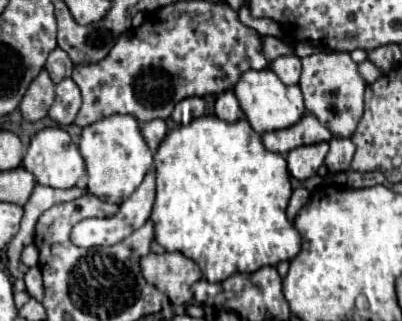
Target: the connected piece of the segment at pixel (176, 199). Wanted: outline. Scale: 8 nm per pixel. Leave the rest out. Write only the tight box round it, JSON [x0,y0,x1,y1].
[152,116,300,282]

